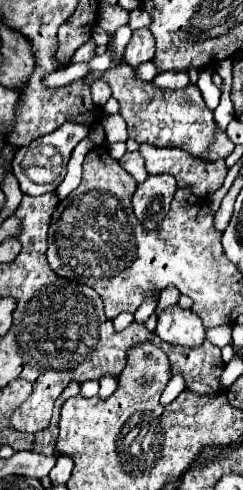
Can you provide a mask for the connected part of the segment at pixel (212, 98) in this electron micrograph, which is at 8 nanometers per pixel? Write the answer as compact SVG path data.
M212 66L199 70L197 86L201 91L203 100L206 100L206 106L210 110L214 110L218 106L220 90L212 82Z

